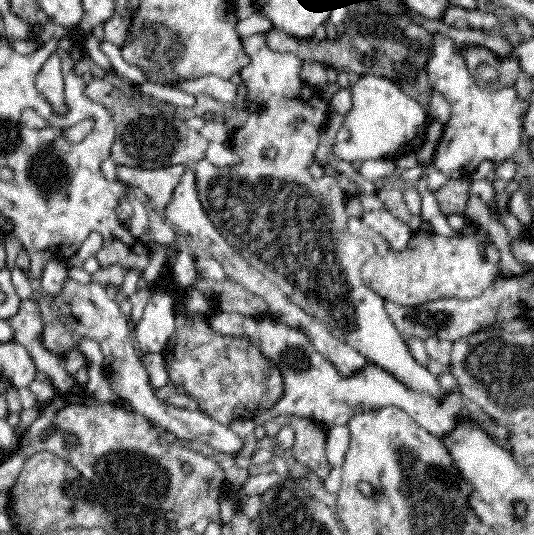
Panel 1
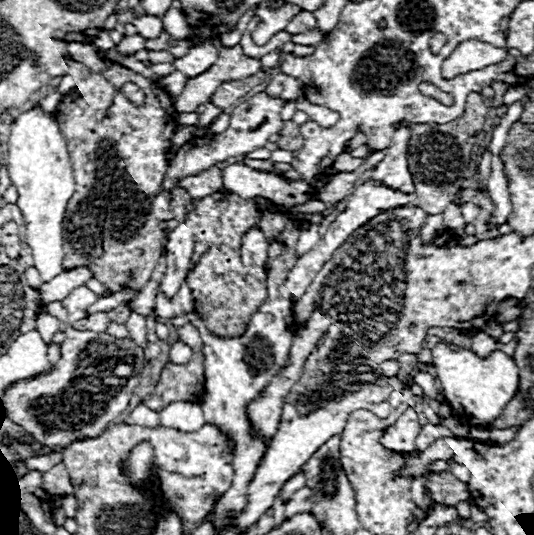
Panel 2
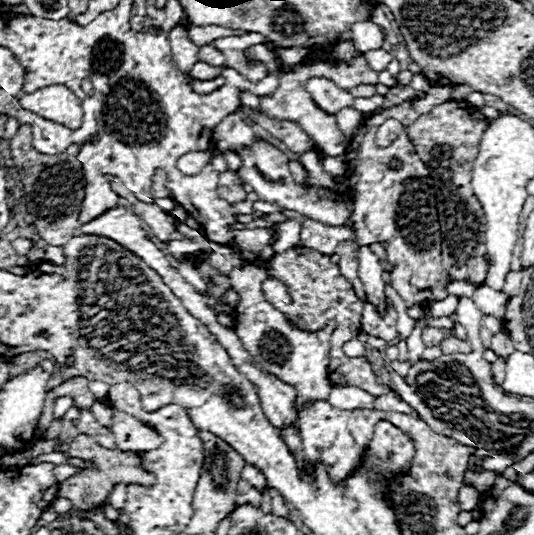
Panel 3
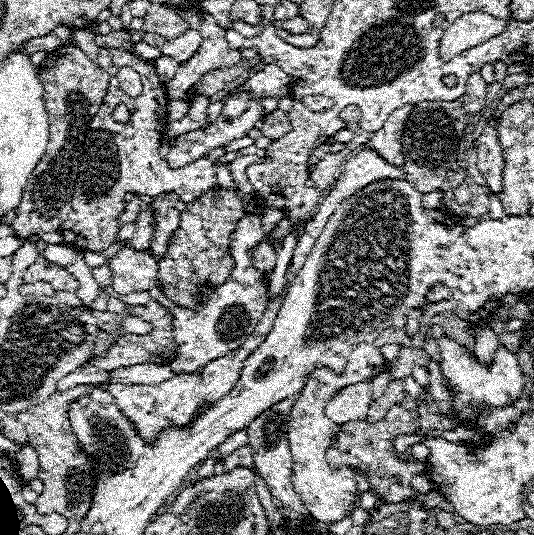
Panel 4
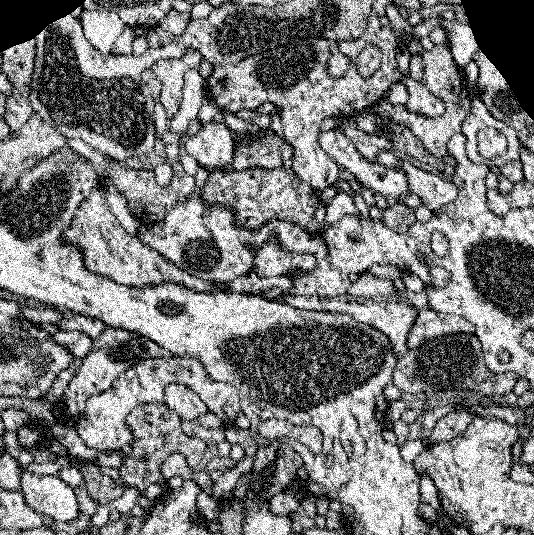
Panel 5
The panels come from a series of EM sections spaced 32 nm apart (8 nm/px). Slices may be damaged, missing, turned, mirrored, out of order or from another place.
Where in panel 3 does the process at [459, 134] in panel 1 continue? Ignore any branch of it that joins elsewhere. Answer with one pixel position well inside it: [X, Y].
[3, 506]

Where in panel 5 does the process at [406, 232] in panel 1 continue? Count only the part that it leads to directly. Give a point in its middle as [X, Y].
[187, 406]

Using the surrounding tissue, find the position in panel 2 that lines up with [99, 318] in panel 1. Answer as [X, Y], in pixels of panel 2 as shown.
[251, 128]

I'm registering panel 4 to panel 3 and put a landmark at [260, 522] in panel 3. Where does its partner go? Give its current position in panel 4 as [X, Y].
[224, 480]

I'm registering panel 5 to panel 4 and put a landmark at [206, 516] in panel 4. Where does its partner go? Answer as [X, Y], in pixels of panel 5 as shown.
[7, 339]

